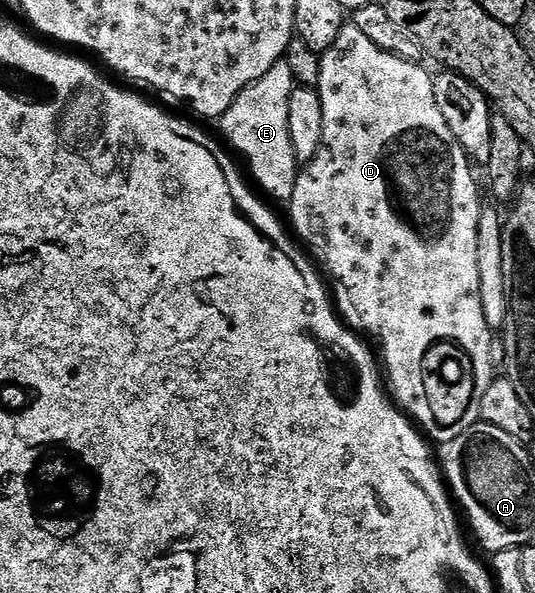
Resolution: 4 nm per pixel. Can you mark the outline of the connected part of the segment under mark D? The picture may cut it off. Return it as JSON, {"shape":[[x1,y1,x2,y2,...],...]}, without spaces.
{"shape":[[354,23,343,26,341,35,337,35,337,43,329,47,329,51,321,54,321,79,318,83,321,95,321,116,325,118,325,127,321,127,321,147,317,147,317,155,306,162,298,170,293,195,289,202,291,208,291,225,295,228,294,236,304,241,316,258,323,257,331,277,339,286,333,289,334,296,339,296,337,305,342,320,352,330,364,329,371,337,379,340,383,348,383,361,387,364,385,377,391,380,390,392,419,420,418,428,432,442,446,443,452,441,461,431,479,420,481,395,485,395,489,383,493,380,491,373,491,337,493,331,485,323,485,313,481,311,480,280,477,279,477,223,479,222,479,185,471,174,473,168,466,151,457,143,453,131,449,131,449,123,445,123,445,115,437,107,437,99,433,99,433,77,422,69,422,64,406,61,403,57,393,55,377,43,373,43,363,32,357,31]]}

